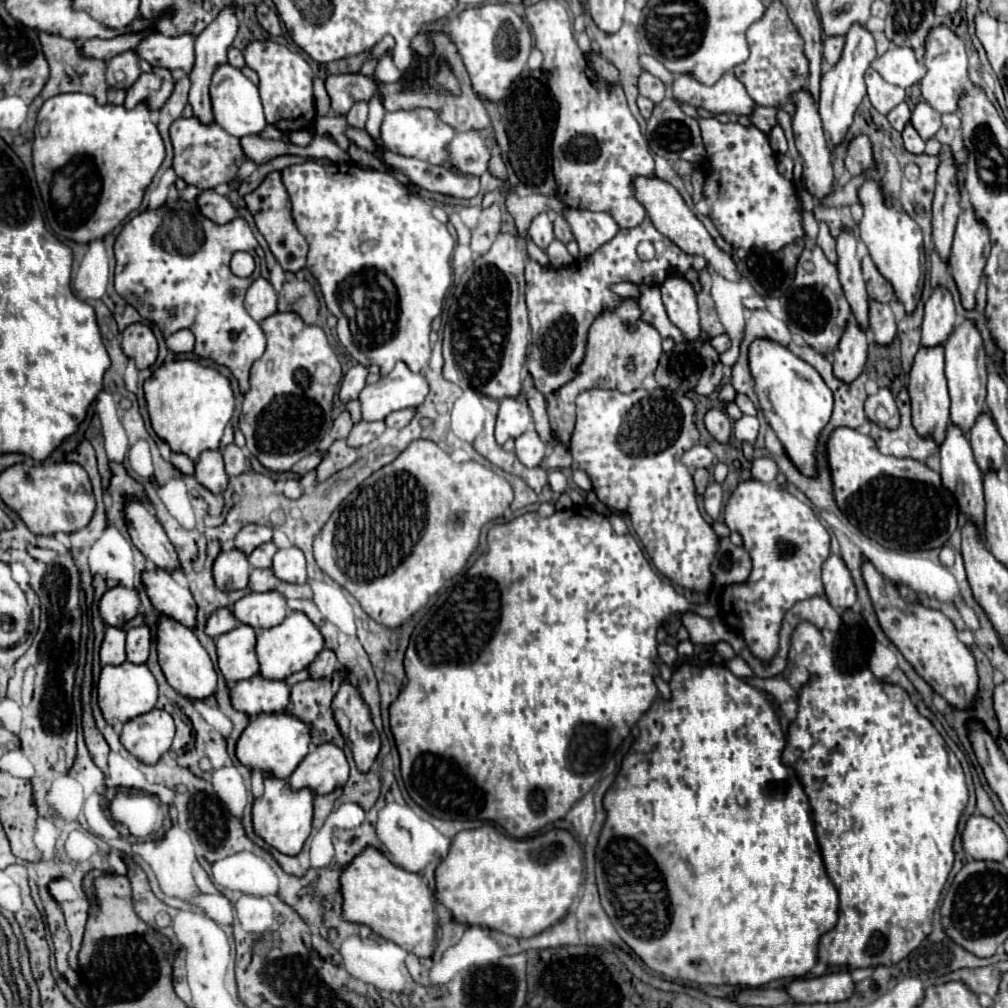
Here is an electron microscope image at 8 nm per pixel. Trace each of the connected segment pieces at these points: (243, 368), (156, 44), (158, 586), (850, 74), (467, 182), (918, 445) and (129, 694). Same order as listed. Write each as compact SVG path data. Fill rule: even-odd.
M169 203L155 211L143 211L137 217L133 217L129 223L123 225L121 233L115 239L115 291L133 305L141 317L149 319L153 325L157 325L163 335L171 335L179 329L191 329L195 335L195 347L193 353L203 359L211 359L217 365L223 365L231 371L235 377L241 395L249 391L249 369L253 361L257 361L265 351L265 335L261 331L261 325L251 319L251 315L243 307L243 297L247 287L259 277L259 267L251 277L237 277L231 273L231 257L237 251L251 253L257 263L259 257L255 253L257 239L253 237L249 225L245 219L233 219L225 225L215 225L213 221L205 219L195 203ZM231 331L237 331L239 337L233 341L229 337Z
M151 33L143 37L133 51L153 67L165 67L169 71L181 69L189 73L195 59L193 43L195 43L193 35L167 37L161 33Z
M159 567L145 569L141 573L141 581L147 589L151 605L157 611L185 623L187 627L193 627L195 613L197 613L193 595L187 587L179 585L177 579L169 571L159 569Z
M853 25L849 29L849 33L845 35L845 49L843 49L839 63L833 65L821 79L819 117L821 117L821 123L823 123L823 131L825 131L825 135L827 135L827 139L833 147L843 143L847 129L853 123L853 115L855 115L859 103L865 97L863 75L865 75L865 71L869 69L869 65L875 57L877 57L877 53L875 53L875 41L873 41L871 33L861 25Z
M387 149L383 151L383 157L387 165L399 167L411 179L411 183L427 191L435 191L435 193L443 193L459 199L471 199L479 193L479 177L461 175L457 171L451 171L449 167L431 165L421 159L401 157Z
M903 389L897 395L897 405L901 411L901 423L897 429L881 429L879 425L871 423L871 439L877 443L877 449L883 455L893 457L911 457L921 463L925 463L929 457L937 455L937 445L933 439L923 439L917 435L917 431L911 425L911 407L909 407L909 395Z
M129 661L121 665L107 665L101 669L97 683L97 703L109 725L123 725L139 715L149 713L157 703L157 683L147 665L133 665Z

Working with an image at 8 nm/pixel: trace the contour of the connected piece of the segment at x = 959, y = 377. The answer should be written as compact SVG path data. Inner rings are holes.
M963 321L945 343L945 377L951 395L951 425L969 433L977 417L985 411L985 385L987 385L987 355L979 331L971 321Z

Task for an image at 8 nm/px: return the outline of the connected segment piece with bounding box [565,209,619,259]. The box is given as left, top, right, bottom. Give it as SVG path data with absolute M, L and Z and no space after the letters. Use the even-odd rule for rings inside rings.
M567 209L565 219L571 225L571 231L579 243L581 257L597 251L607 239L613 239L619 231L617 221L609 213L593 213L581 209Z

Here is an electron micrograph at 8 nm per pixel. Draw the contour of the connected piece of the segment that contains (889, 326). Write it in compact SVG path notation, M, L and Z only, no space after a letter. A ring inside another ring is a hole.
M871 301L869 307L869 323L871 323L871 335L879 345L891 345L897 335L895 317L889 303L877 303Z

